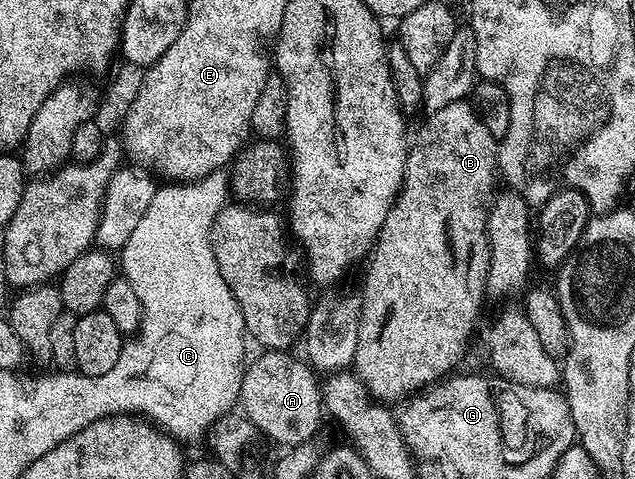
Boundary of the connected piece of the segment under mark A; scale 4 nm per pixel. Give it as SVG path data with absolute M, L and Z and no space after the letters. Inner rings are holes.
M264 349L261 354L252 362L250 359L243 371L238 401L241 410L243 406L242 413L262 435L280 442L283 448L312 441L325 419L321 382L316 371L302 357L294 358L291 352Z

